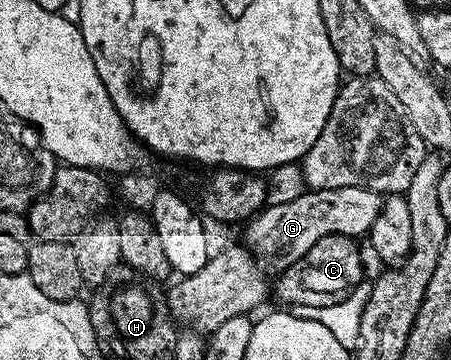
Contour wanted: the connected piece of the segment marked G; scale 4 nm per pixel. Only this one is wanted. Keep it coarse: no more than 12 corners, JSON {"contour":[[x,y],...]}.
{"contour":[[306,190],[247,223],[255,257],[283,270],[327,236],[367,237],[381,193]]}

